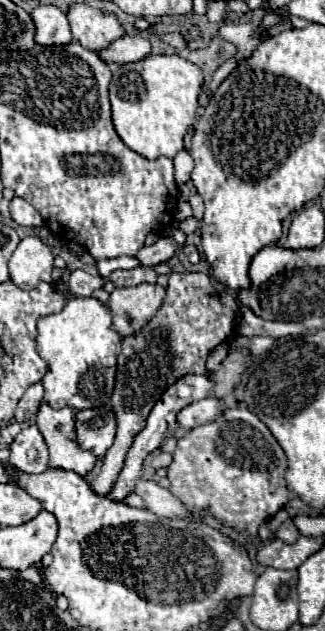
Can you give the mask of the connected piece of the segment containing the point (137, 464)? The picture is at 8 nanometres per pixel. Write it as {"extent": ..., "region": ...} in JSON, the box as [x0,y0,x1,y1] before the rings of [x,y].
{"extent":[106,374,212,502],"region":[[[204,374],[204,376],[184,376],[182,380],[178,380],[176,384],[172,384],[164,394],[162,398],[156,402],[156,406],[152,408],[148,420],[146,420],[146,426],[142,428],[142,432],[138,432],[138,436],[134,438],[134,444],[132,448],[128,450],[126,454],[126,460],[124,460],[124,468],[122,472],[118,474],[118,480],[112,488],[112,492],[106,496],[108,500],[112,502],[124,502],[126,496],[134,494],[134,488],[138,484],[138,480],[142,478],[142,470],[144,470],[144,460],[156,450],[156,448],[162,448],[162,444],[176,432],[176,412],[180,412],[184,406],[196,402],[196,400],[202,400],[202,398],[208,398],[212,394],[212,382],[210,378]]]}

